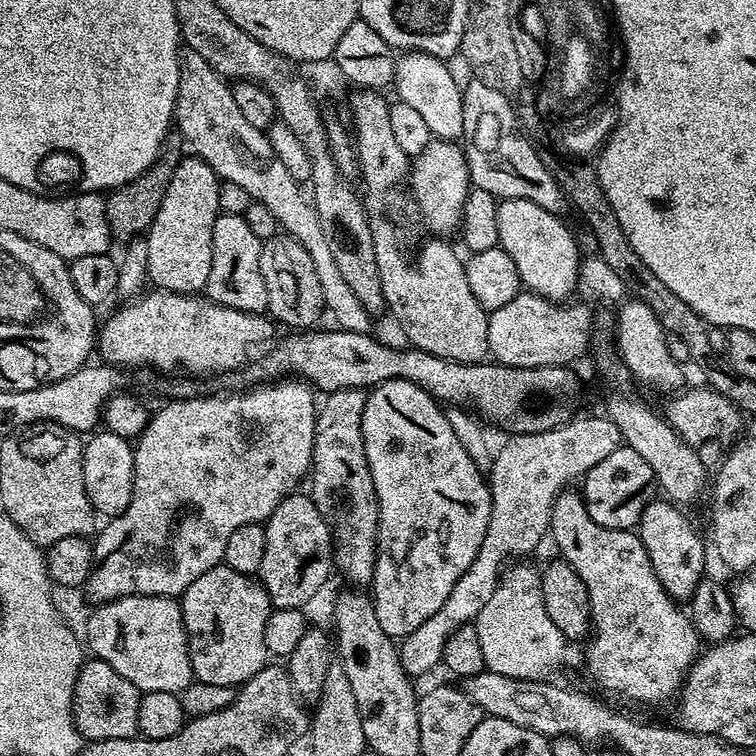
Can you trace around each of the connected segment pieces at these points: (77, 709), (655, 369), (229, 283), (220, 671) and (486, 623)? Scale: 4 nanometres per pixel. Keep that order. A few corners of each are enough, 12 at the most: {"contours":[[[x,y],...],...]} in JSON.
{"contours":[[[85,659],[72,717],[85,741],[138,732],[142,693]],[[635,298],[616,318],[619,359],[660,392],[685,387],[658,314]],[[217,216],[208,299],[263,313],[262,241],[243,216]],[[217,566],[178,603],[195,679],[236,688],[269,663],[259,579]],[[511,568],[474,621],[485,669],[551,679],[570,642],[539,571]]]}

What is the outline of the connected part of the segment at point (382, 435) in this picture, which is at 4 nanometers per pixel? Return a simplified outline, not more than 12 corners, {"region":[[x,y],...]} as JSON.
{"region":[[412,381],[367,393],[370,597],[409,636],[490,522],[485,473]]}

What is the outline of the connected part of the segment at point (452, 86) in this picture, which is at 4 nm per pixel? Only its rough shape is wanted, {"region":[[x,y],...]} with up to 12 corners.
{"region":[[405,51],[394,89],[436,138],[464,135],[445,61]]}

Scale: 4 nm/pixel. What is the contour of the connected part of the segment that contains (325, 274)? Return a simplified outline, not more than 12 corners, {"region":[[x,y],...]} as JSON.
{"region":[[202,54],[180,57],[174,122],[221,181],[302,243],[323,331],[371,333],[317,210]]}

